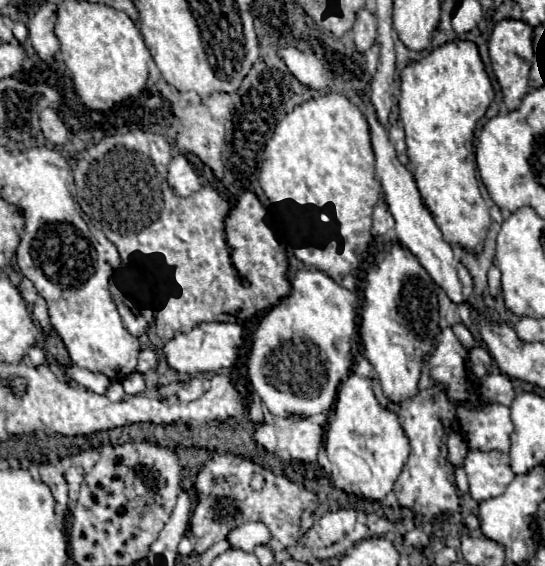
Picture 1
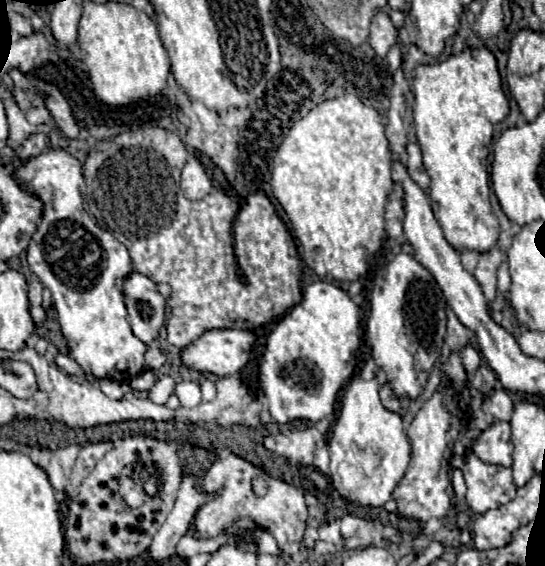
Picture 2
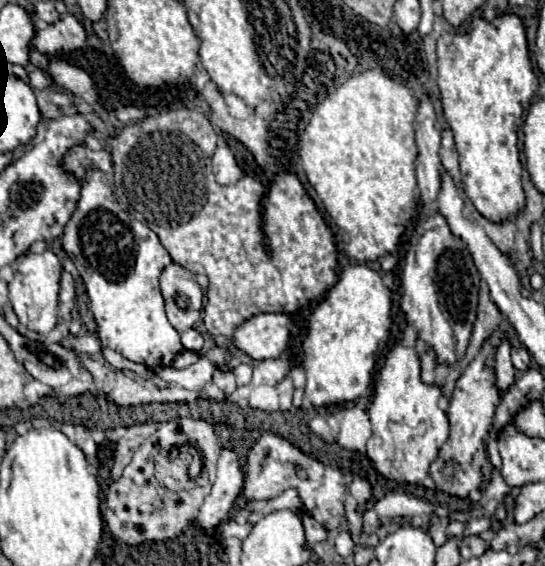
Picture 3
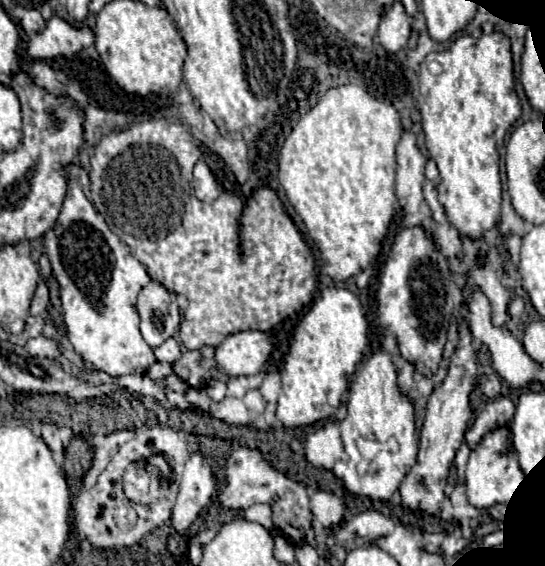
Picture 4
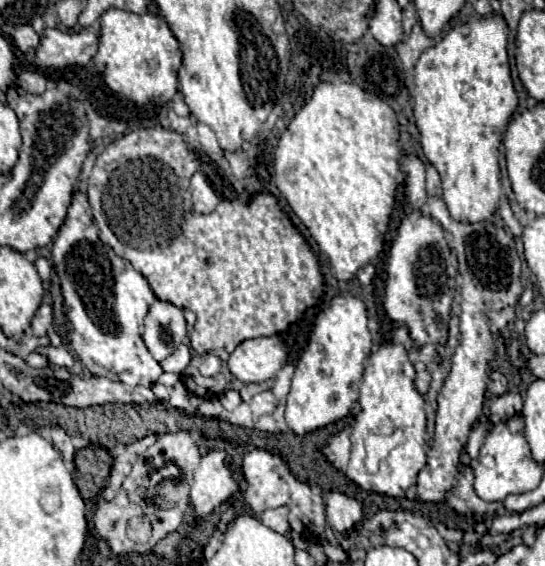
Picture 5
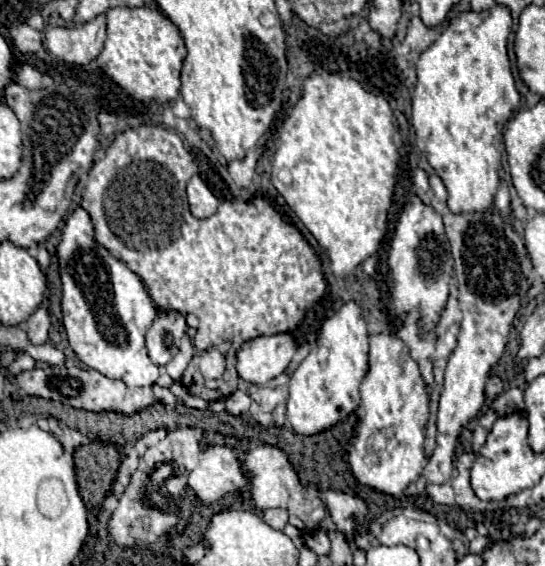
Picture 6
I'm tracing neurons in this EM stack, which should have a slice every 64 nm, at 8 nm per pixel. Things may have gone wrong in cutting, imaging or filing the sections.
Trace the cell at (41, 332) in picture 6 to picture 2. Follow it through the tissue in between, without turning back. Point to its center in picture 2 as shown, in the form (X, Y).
(35, 287)

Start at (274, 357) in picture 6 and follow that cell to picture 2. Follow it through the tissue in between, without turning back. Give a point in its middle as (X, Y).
(221, 352)

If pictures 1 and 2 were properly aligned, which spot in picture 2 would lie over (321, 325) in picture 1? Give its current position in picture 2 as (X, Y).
(327, 333)

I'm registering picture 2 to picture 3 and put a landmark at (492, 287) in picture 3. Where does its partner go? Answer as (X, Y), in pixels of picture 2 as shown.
(459, 308)

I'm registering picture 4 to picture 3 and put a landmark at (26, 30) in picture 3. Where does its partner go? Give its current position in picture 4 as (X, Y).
(11, 36)

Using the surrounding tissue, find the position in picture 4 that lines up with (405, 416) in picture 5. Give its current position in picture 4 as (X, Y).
(395, 416)

